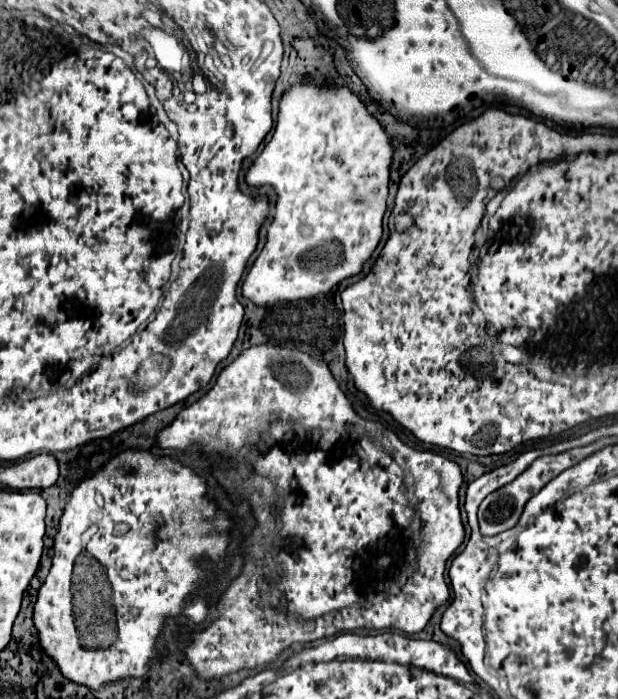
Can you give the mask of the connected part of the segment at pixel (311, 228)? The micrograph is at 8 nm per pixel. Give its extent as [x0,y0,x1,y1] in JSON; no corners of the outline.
[244,83,392,307]

